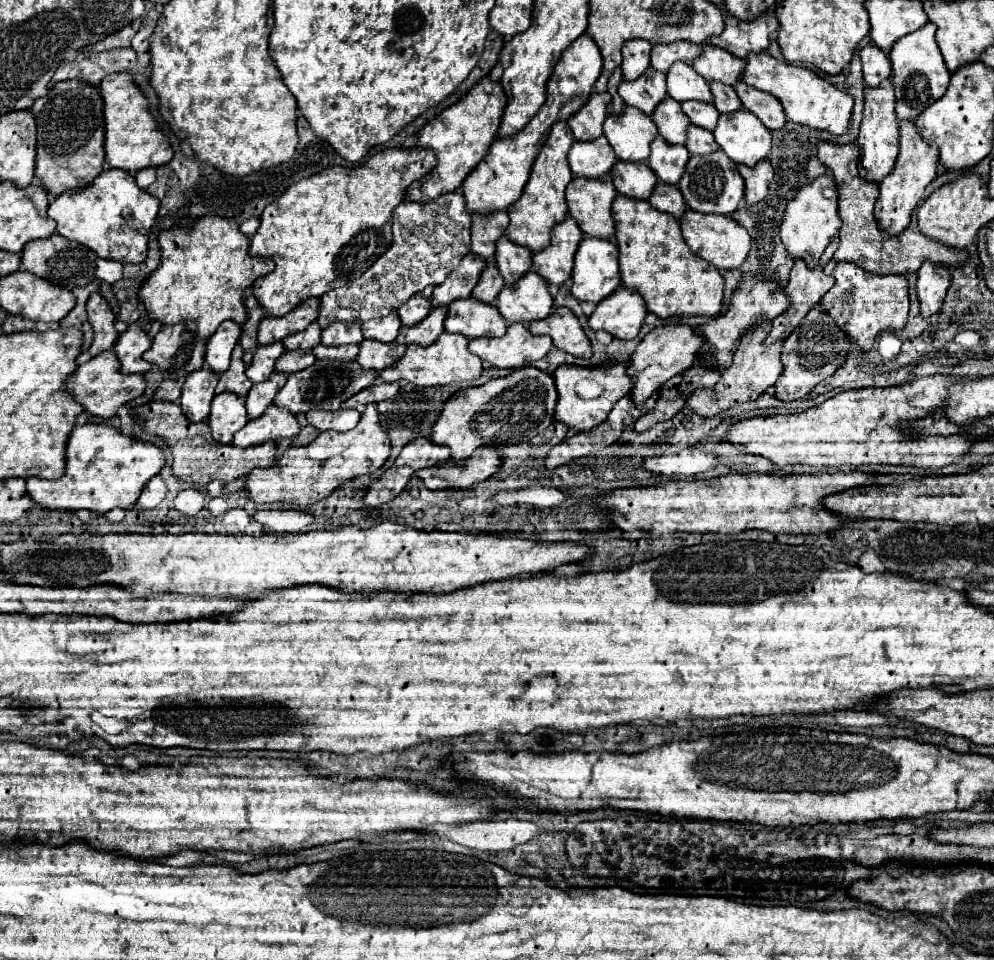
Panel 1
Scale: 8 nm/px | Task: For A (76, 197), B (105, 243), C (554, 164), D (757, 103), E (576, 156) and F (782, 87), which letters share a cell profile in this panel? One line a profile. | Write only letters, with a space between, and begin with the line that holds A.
A B
C
D
E
F

